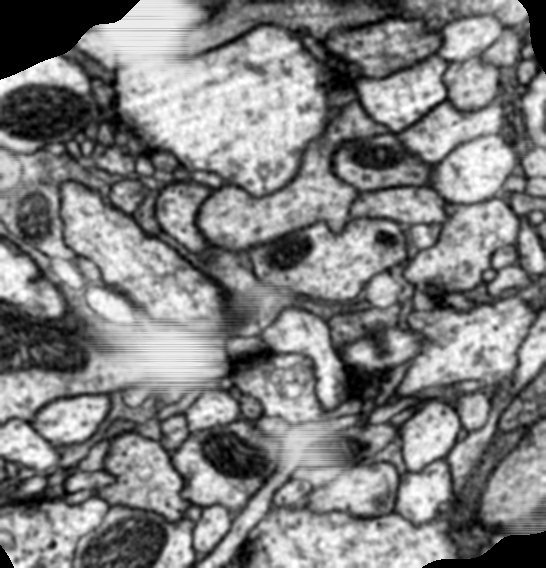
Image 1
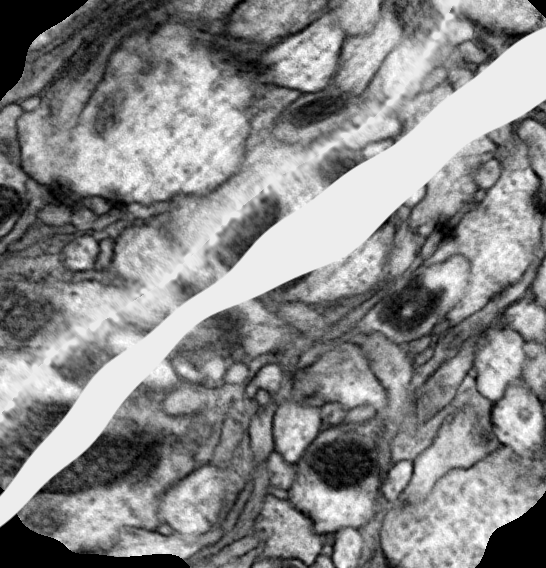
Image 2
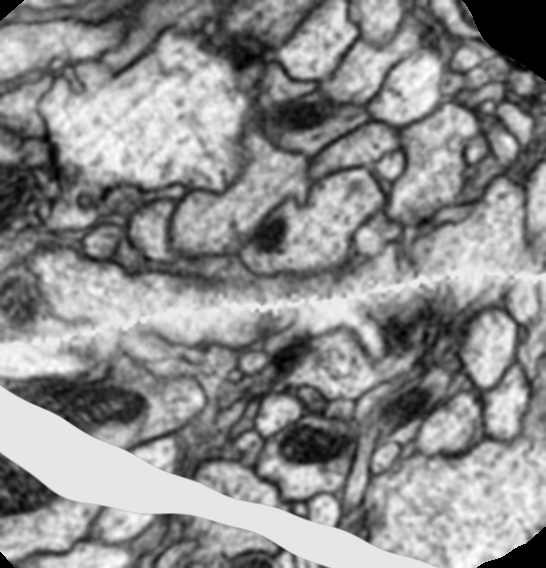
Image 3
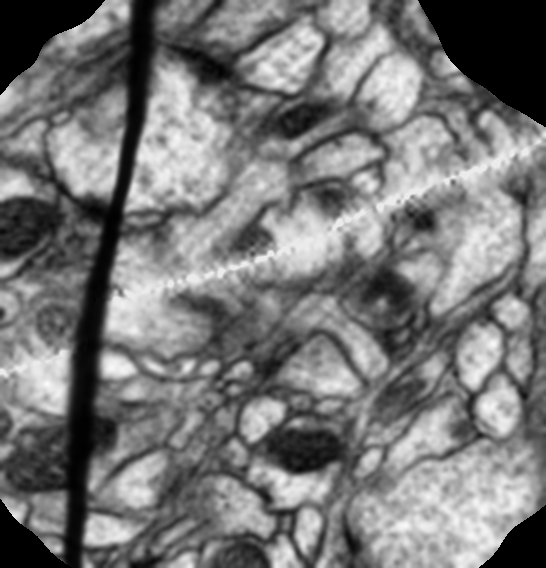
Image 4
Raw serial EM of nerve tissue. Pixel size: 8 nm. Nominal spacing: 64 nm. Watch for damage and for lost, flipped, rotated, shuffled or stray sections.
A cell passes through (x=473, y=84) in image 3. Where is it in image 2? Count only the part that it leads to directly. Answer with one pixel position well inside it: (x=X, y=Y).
(x=469, y=51)

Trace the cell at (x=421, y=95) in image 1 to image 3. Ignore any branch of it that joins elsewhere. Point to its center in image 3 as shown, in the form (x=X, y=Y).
(x=315, y=50)

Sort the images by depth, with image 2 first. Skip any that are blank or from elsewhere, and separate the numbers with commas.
2, 4, 1, 3

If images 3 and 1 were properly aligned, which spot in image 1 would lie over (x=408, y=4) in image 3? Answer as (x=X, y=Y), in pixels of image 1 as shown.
(x=499, y=91)

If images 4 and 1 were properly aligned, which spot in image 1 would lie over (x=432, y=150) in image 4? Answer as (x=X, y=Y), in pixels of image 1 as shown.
(x=492, y=235)

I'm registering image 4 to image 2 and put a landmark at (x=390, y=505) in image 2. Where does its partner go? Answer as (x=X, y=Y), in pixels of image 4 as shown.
(x=357, y=488)

